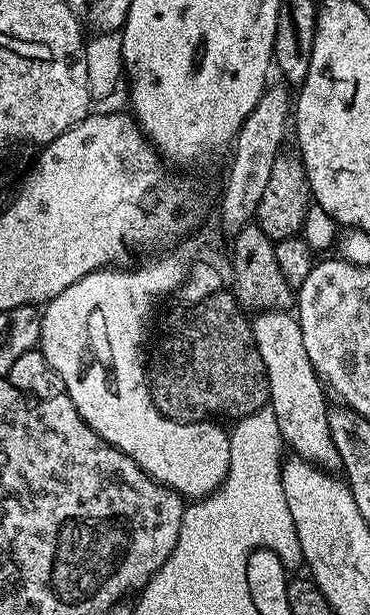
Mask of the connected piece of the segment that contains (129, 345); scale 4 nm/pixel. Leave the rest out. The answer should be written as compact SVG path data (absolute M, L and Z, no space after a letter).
M162 258L159 262L150 262L147 266L138 266L135 270L131 268L107 268L97 270L88 276L84 276L80 280L76 280L76 284L72 284L68 288L64 288L64 292L60 292L60 296L56 296L51 302L45 303L42 310L42 337L40 339L40 349L42 354L48 360L48 364L52 364L52 368L56 368L56 372L64 380L66 389L64 391L72 404L76 406L76 412L80 414L82 419L88 424L88 428L92 428L92 432L96 432L108 444L112 444L120 452L124 452L132 461L138 465L149 478L159 482L161 486L167 490L173 490L175 494L186 500L205 500L221 486L228 472L228 464L230 463L230 435L224 429L221 430L219 423L214 420L205 422L177 422L171 418L163 416L154 406L154 401L150 395L150 384L148 381L148 370L144 365L144 350L142 354L142 337L146 334L146 321L150 318L150 313L154 310L154 305L161 298L166 298L170 293L177 291L182 283L186 281L188 273L187 267L182 267L182 262L178 258Z

